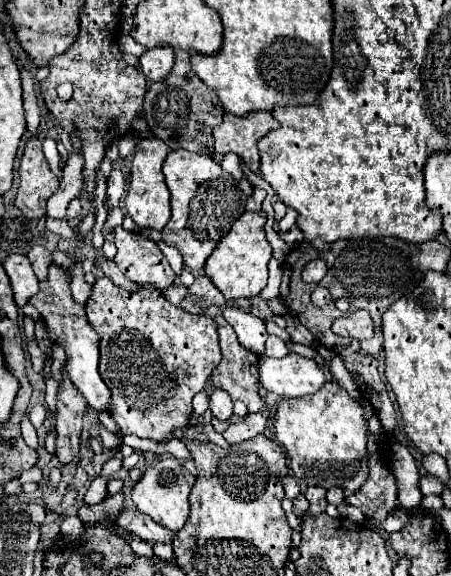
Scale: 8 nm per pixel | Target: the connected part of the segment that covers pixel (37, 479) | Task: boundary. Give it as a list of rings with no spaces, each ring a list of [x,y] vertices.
[[[34,465],[32,469],[26,469],[26,471],[22,471],[18,477],[16,477],[16,481],[20,483],[20,485],[24,485],[24,483],[28,483],[28,481],[34,481],[34,483],[42,483],[42,471]]]

